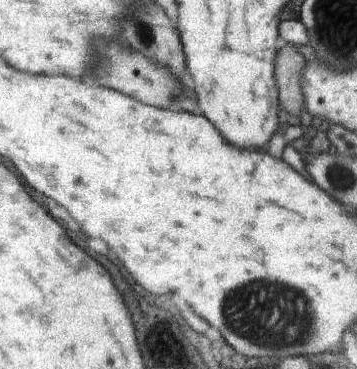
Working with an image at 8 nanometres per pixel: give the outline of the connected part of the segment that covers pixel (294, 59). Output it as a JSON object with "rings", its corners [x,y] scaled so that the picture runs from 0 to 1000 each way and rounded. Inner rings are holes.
{"rings":[[[815,117],[798,119],[773,146],[768,203],[779,233],[784,285],[807,309],[838,309],[852,282],[843,198],[854,190],[857,163]]]}

